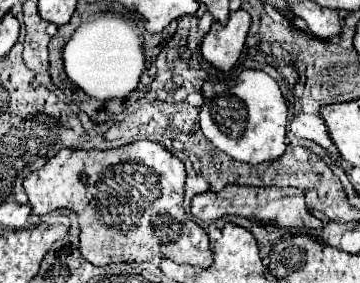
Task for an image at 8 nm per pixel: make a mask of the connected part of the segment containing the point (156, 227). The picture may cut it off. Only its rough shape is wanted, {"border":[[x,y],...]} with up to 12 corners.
{"border":[[155,141],[63,149],[23,179],[89,263],[209,267],[183,163]]}

